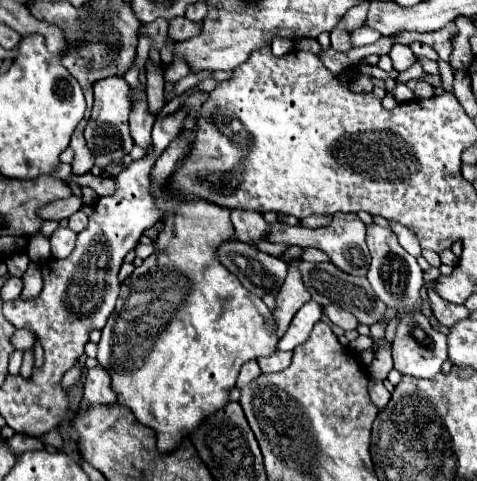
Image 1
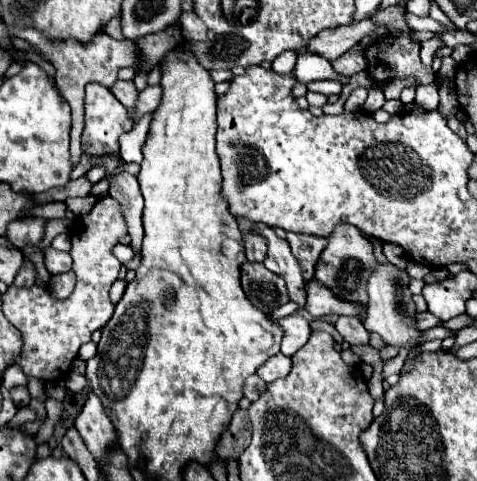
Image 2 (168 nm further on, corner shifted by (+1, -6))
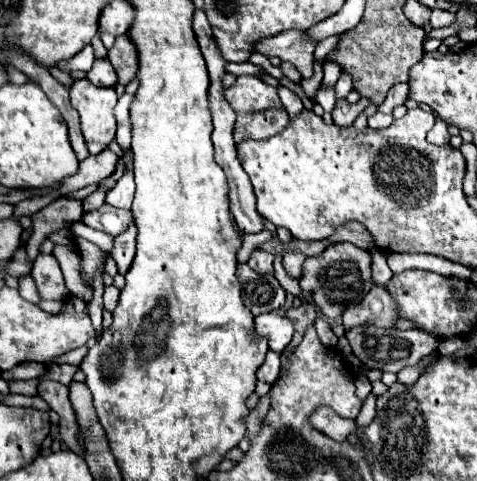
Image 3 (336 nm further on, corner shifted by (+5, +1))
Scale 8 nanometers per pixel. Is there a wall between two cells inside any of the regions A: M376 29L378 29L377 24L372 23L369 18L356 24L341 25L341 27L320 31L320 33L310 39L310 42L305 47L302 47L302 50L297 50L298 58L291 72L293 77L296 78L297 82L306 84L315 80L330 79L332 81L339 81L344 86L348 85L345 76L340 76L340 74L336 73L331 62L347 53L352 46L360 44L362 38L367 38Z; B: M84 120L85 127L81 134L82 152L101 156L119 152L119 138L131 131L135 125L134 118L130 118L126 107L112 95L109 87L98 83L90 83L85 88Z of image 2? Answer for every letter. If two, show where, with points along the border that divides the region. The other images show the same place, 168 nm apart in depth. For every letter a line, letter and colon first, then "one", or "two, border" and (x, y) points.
A: two, border (298, 54), (304, 51), (314, 52), (330, 62)
B: one

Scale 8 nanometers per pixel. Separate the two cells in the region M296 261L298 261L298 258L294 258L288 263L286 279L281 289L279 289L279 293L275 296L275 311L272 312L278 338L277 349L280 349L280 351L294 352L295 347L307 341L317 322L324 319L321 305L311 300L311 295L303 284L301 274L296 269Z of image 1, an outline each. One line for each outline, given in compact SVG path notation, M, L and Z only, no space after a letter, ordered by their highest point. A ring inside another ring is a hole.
M294 258L288 263L285 282L275 296L275 311L272 312L272 317L275 320L278 340L282 339L283 334L286 333L288 325L298 309L311 300L311 295L303 284L301 274L296 269L296 261L298 258Z
M312 300L305 303L295 313L295 317L292 317L282 339L278 340L277 349L294 352L295 347L307 341L313 327L322 319L324 319L324 313L321 305Z

